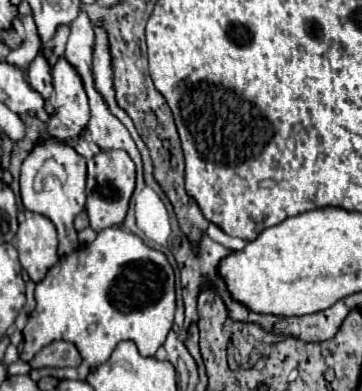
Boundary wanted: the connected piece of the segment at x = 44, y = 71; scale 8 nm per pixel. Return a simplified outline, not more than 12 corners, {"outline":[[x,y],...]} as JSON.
{"outline":[[42,53],[28,69],[28,83],[50,101],[50,67]]}

